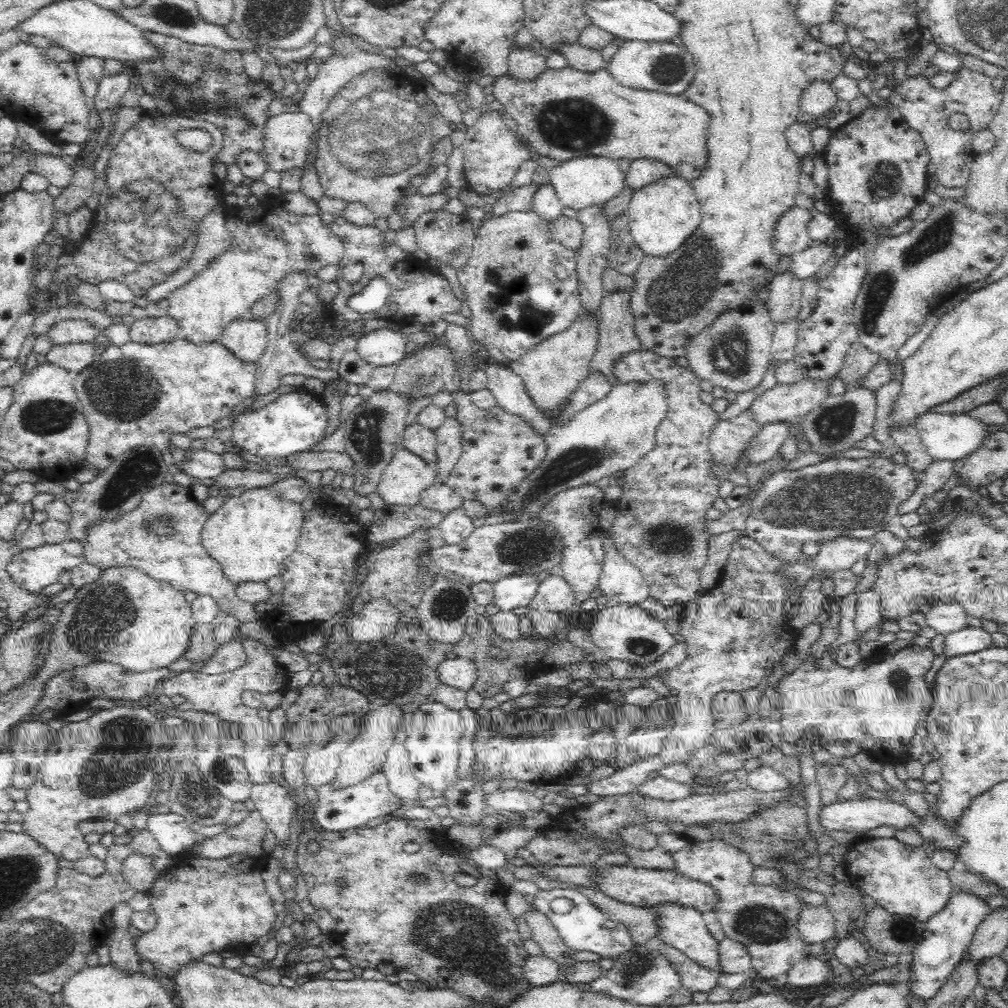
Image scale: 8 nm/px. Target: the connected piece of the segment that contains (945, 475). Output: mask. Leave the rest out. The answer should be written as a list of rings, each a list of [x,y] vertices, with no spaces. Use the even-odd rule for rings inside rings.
[[[953,460],[934,461],[922,474],[921,483],[916,486],[914,492],[902,504],[898,504],[897,515],[916,511],[926,494],[933,496],[941,494],[945,482],[952,476],[954,476]]]

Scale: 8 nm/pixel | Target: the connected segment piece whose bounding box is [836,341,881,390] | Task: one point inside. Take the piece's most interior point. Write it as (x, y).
(859, 361)

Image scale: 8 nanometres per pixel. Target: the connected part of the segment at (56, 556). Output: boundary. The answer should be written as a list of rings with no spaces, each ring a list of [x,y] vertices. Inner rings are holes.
[[[68,540],[60,544],[46,544],[36,548],[16,551],[7,571],[20,587],[30,593],[54,584],[62,572],[70,572],[85,562],[84,545],[80,540]]]

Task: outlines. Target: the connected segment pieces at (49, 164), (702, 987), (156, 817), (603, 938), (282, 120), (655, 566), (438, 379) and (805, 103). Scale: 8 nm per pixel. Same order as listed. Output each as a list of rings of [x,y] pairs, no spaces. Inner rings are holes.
[[[38,155],[31,166],[33,173],[40,174],[48,185],[66,189],[73,182],[75,163],[66,158]]]
[[[660,944],[660,950],[676,966],[678,975],[682,977],[682,986],[694,992],[710,992],[719,985],[720,971],[708,967],[701,967],[698,963],[690,960],[686,955],[678,952],[667,944]]]
[[[176,813],[151,814],[145,827],[158,841],[165,854],[180,854],[188,849],[197,838],[189,827],[189,822]]]
[[[557,886],[550,891],[540,890],[535,898],[534,905],[537,910],[550,919],[564,943],[573,951],[578,953],[590,950],[590,952],[597,952],[603,958],[614,960],[621,952],[626,952],[633,947],[634,942],[630,940],[625,926],[608,920],[584,895],[573,889],[562,889]],[[558,898],[567,898],[572,902],[570,912],[562,914],[552,911],[550,905]]]
[[[302,111],[271,117],[265,129],[265,150],[260,155],[268,170],[304,169],[309,164],[308,148],[314,132],[312,118]]]
[[[646,349],[630,352],[628,356],[616,362],[614,375],[618,383],[633,380],[662,380],[668,391],[669,412],[656,430],[654,450],[624,472],[625,483],[621,487],[620,498],[612,502],[615,507],[615,519],[608,529],[609,544],[624,560],[637,567],[648,586],[651,598],[655,598],[662,605],[686,604],[687,601],[697,598],[696,593],[702,587],[700,574],[708,560],[707,546],[710,538],[710,534],[706,534],[708,530],[706,512],[714,507],[714,502],[720,498],[722,480],[712,475],[715,460],[709,449],[712,430],[719,421],[718,416],[700,399],[701,379],[687,367],[678,366],[674,359]]]
[[[444,344],[442,347],[438,345],[433,348],[428,347],[427,349],[426,346],[424,346],[396,365],[394,382],[392,382],[392,386],[388,389],[392,389],[392,391],[398,393],[412,395],[414,400],[427,394],[433,395],[443,388],[453,393],[454,391],[458,391],[460,387],[459,371],[461,367],[462,366],[458,366],[458,370],[453,368],[451,350],[448,350]]]
[[[820,80],[812,82],[802,92],[797,123],[814,123],[824,118],[836,106],[837,99],[830,84]]]

